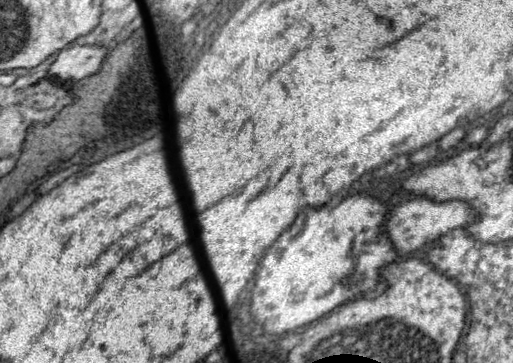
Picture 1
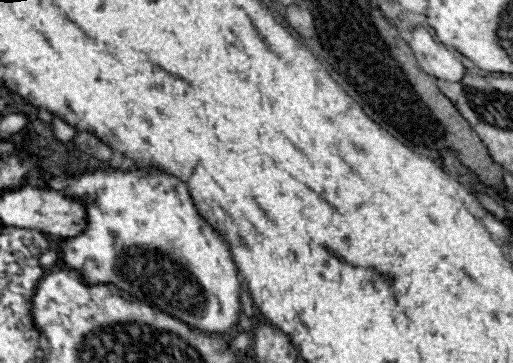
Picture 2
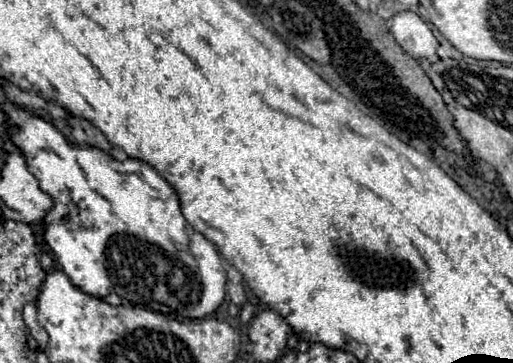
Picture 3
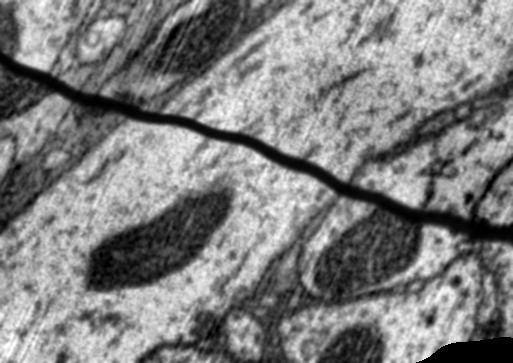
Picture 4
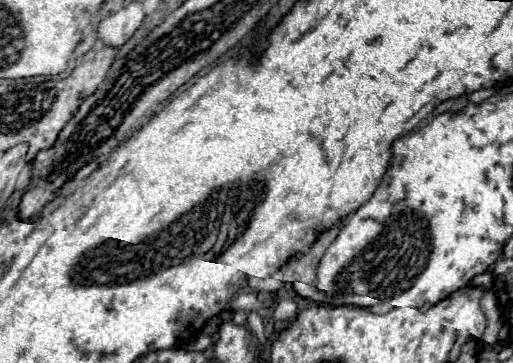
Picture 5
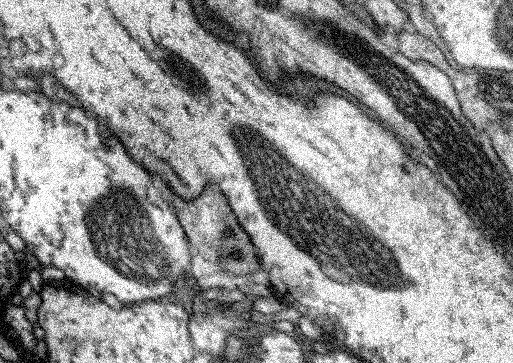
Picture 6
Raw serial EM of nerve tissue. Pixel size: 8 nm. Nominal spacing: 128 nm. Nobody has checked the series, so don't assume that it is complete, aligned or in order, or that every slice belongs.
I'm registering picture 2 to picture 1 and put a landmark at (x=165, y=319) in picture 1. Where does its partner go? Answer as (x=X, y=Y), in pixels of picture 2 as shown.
(x=353, y=331)

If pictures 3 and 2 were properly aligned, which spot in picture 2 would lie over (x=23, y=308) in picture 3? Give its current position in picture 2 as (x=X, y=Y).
(x=21, y=305)

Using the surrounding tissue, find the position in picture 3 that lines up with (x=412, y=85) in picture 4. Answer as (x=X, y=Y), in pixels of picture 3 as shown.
(x=94, y=73)

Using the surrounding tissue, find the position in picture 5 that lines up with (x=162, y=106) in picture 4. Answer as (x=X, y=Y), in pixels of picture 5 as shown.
(x=179, y=95)

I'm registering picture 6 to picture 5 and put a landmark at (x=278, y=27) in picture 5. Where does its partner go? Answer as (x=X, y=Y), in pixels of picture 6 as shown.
(x=241, y=33)

